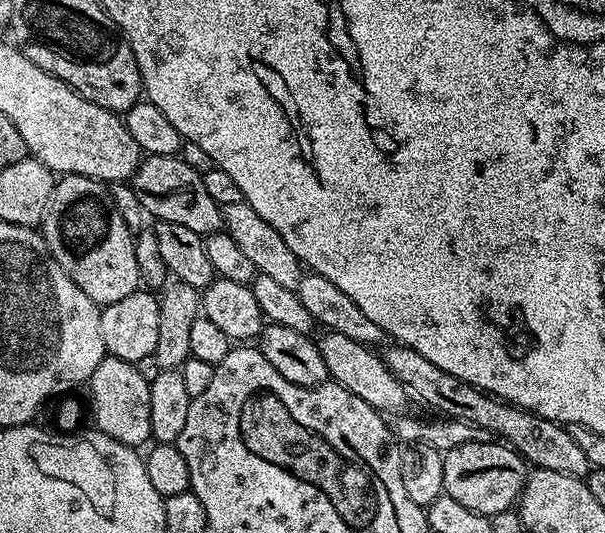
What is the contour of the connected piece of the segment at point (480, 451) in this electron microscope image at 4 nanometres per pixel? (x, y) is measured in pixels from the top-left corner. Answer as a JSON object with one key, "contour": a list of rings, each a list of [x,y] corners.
{"contour":[[[499,440],[490,442],[470,442],[461,444],[461,448],[453,448],[443,454],[443,493],[453,496],[460,504],[465,504],[469,512],[486,514],[488,516],[497,512],[505,512],[512,509],[518,503],[519,495],[523,492],[523,486],[527,483],[529,473],[528,463],[517,453],[517,451]]]}

